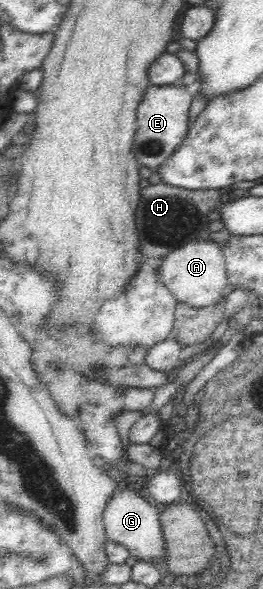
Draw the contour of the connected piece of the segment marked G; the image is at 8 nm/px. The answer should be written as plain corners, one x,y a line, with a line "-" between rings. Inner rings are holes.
120,486
111,493
111,499
107,501
103,509
103,526
105,535
109,540
113,540
129,550
129,555
133,555
137,560
145,562
161,563
163,555
163,534
159,526
159,510
157,505
149,504
137,495
130,486

